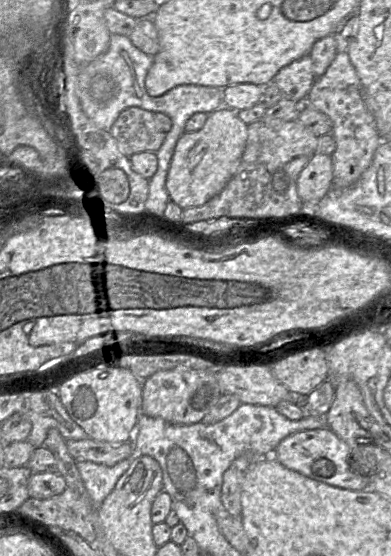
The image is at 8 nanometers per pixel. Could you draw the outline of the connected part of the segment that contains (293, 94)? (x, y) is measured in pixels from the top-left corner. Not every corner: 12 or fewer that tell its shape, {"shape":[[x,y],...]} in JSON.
{"shape":[[310,55],[273,78],[283,98],[306,101],[315,75]]}

